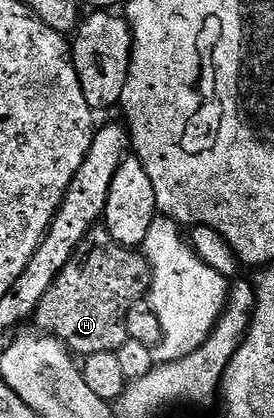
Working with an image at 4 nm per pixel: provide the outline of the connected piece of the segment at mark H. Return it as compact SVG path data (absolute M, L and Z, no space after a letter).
M93 226L36 303L34 324L41 333L63 342L77 357L116 353L129 339L124 325L127 311L134 302L145 299L151 287L152 268L143 251L114 242L107 228Z

